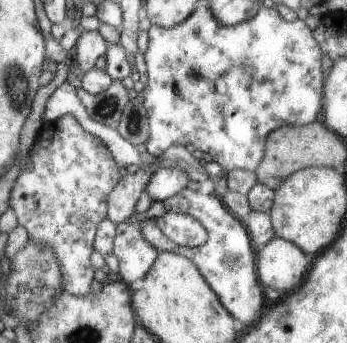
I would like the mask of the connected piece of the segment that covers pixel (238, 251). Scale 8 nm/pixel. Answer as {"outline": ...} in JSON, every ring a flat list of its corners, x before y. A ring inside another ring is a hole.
{"outline":[[185,188,163,201,167,212,188,213,203,224,209,233,209,241,204,246,194,248,178,246,161,232,155,219,141,222,142,234,159,252,181,254,196,262,200,272,208,280,208,284,212,286,217,297,220,297,225,309,228,309,234,318,245,321,245,325,249,325,251,321,257,321,261,317,261,309,265,303,263,289,261,289,262,283,259,283,260,277,257,277,257,267,255,267,255,251,251,245,252,239,249,239,250,233,247,233,247,229,239,223,239,219,235,219,227,211,227,207,221,203,221,200,217,199,214,193,204,194]]}

